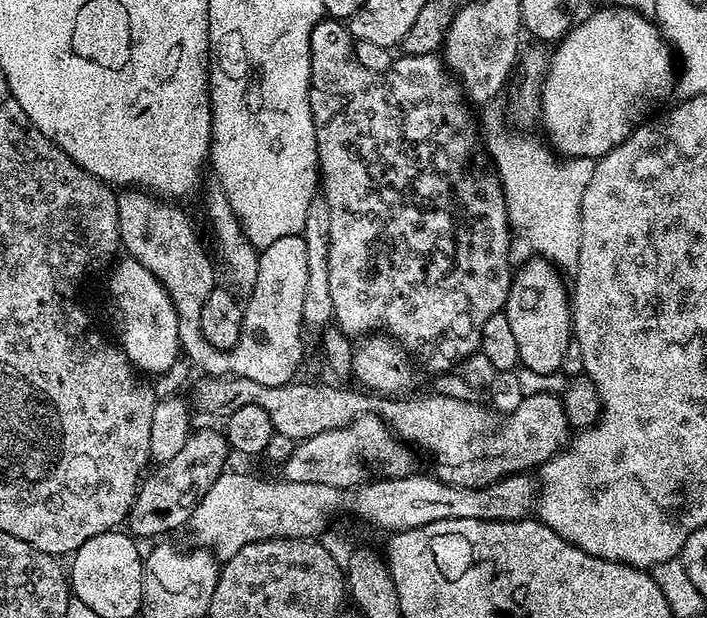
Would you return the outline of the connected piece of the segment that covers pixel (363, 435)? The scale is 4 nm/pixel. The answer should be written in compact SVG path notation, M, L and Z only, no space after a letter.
M360 416L344 428L330 429L329 432L314 434L313 437L299 441L293 452L283 460L283 479L348 490L351 489L351 484L359 485L369 479L368 472L364 469L364 456L380 471L377 473L385 477L409 475L413 471L413 449L407 443L398 442L387 423L368 424L368 422L370 422L368 416Z

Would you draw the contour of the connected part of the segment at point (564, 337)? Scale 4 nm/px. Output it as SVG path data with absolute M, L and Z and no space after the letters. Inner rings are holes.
M543 258L532 259L515 269L508 301L502 310L506 318L510 318L520 364L538 374L560 372L568 356L568 348L570 352L574 344L570 292L566 284L564 288L565 277L555 264Z

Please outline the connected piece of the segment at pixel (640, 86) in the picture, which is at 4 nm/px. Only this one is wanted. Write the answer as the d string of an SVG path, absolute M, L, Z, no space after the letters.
M600 8L597 12L590 13L583 20L584 17L579 22L573 24L571 30L553 47L556 49L550 52L548 56L548 69L545 70L544 79L540 85L540 114L538 120L541 125L544 123L545 134L543 133L543 135L546 137L547 143L564 158L575 158L578 156L599 158L610 150L614 150L614 146L622 143L634 129L649 119L650 113L653 111L651 108L659 100L664 100L668 95L670 97L673 95L678 79L678 72L674 67L673 49L660 33L659 27L649 17L648 21L642 13L635 12L632 8Z

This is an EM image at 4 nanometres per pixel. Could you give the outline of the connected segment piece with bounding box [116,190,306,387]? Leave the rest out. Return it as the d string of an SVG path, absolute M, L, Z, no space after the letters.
M124 190L116 197L118 202L118 226L120 227L120 242L123 251L131 259L142 262L158 282L170 294L178 314L178 338L183 359L187 360L193 369L205 377L237 376L260 382L264 386L278 387L289 384L297 379L296 371L300 368L300 359L304 356L304 311L302 310L302 294L306 294L306 242L303 235L278 238L278 242L261 249L258 255L258 272L255 284L250 289L249 300L245 301L242 333L232 348L226 351L218 350L218 346L210 346L206 342L206 334L202 334L202 302L206 302L210 291L208 275L212 272L212 264L200 244L192 244L196 240L196 232L183 212L183 207L152 195L147 190Z

